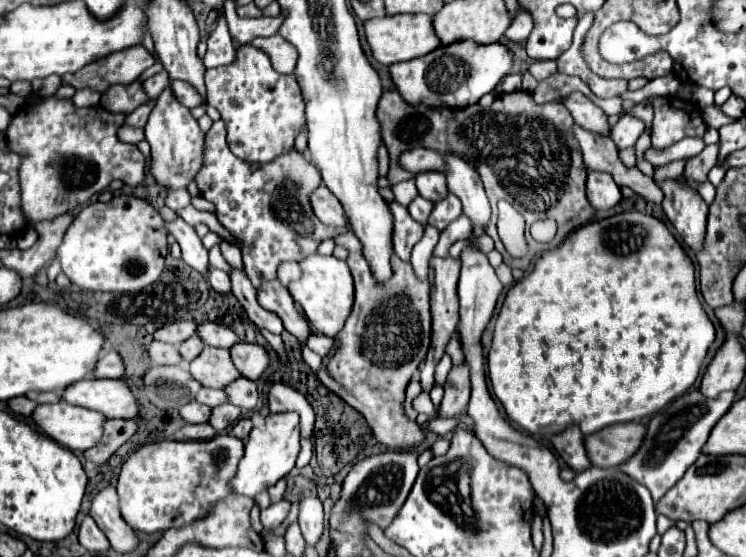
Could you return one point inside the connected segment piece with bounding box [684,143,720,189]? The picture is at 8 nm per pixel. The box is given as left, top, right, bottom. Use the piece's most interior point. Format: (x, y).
(697, 168)

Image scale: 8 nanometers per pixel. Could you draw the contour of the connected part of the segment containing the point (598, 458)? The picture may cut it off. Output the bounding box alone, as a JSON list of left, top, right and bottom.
[584,423,646,467]

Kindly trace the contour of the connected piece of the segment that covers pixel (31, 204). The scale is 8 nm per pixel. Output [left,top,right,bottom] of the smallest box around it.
[8,95,144,227]

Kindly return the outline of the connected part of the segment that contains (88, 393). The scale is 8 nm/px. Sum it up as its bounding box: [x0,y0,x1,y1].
[62,379,138,419]

